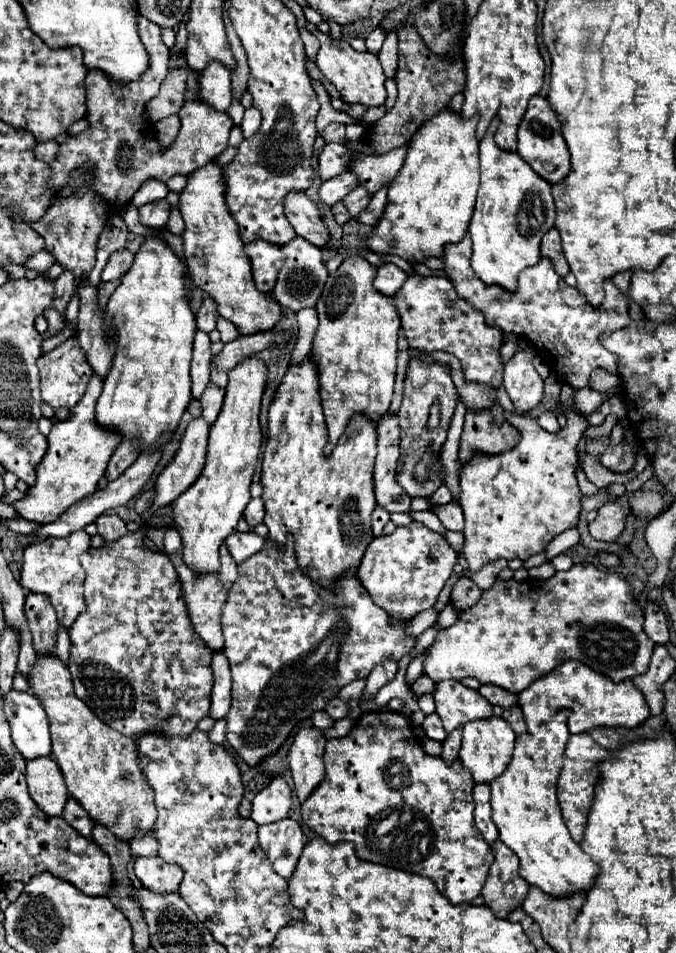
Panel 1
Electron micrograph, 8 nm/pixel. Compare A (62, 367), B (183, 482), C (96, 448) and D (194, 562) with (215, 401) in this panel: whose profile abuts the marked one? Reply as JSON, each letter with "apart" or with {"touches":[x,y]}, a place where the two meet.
{"A":"apart","B":{"touches":[205,420]},"C":"apart","D":{"touches":[221,407]}}

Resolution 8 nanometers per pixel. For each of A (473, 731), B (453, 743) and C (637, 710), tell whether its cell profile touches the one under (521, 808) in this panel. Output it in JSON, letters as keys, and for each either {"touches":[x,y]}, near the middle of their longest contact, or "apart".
{"A":{"touches":[508,763]},"B":"apart","C":{"touches":[568,729]}}

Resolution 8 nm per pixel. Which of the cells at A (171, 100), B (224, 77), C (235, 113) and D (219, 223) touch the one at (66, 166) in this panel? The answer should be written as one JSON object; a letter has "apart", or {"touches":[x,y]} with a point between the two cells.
{"A":{"touches":[153,97]},"B":{"touches":[210,105]},"C":{"touches":[229,117]},"D":{"touches":[201,167]}}

